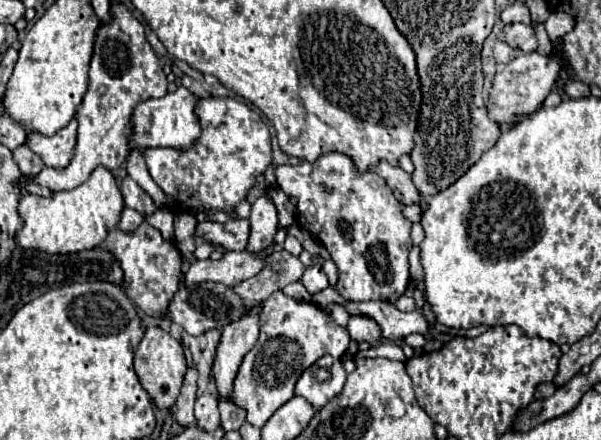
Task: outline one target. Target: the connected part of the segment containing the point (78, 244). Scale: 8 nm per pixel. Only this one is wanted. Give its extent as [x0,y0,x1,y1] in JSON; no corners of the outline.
[17,167,123,253]

